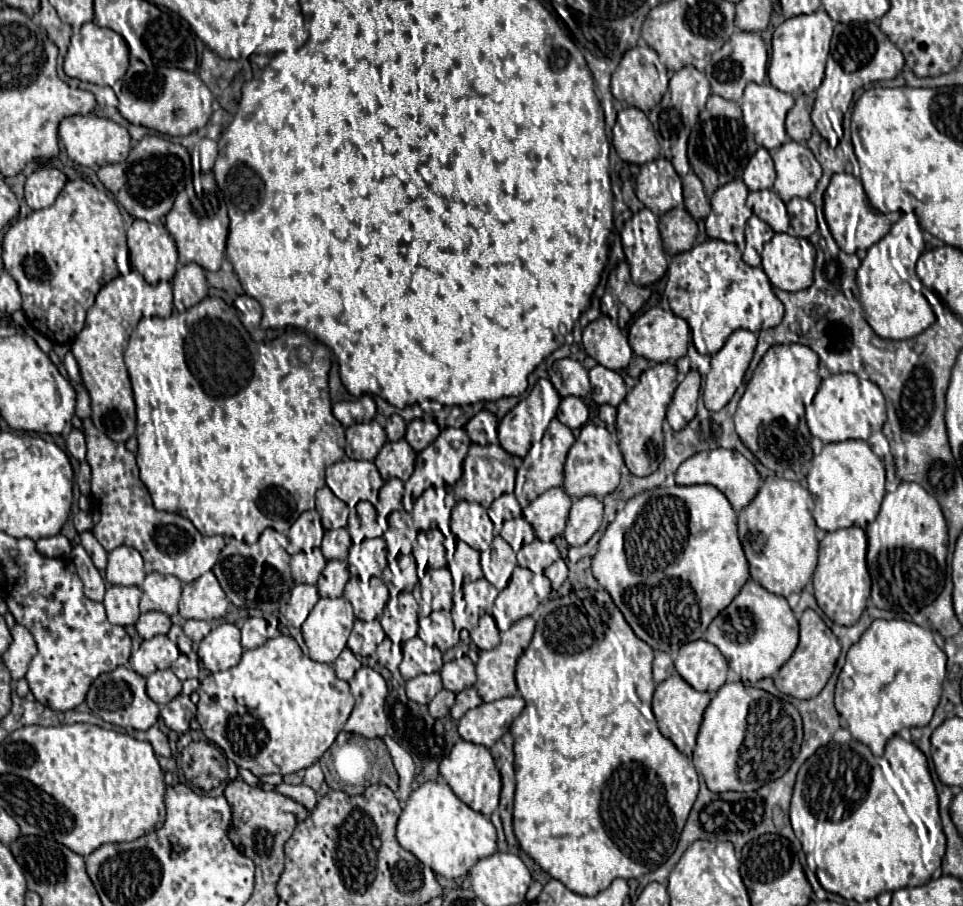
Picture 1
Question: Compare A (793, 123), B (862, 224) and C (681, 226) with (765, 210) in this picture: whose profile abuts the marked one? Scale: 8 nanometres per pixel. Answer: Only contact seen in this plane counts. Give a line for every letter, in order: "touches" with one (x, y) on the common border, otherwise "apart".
A: apart
B: apart
C: apart

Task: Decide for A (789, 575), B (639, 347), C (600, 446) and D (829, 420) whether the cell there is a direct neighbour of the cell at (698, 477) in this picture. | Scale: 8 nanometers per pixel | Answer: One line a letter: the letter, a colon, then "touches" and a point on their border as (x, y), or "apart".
A: touches (753, 497)
B: apart
C: apart
D: apart

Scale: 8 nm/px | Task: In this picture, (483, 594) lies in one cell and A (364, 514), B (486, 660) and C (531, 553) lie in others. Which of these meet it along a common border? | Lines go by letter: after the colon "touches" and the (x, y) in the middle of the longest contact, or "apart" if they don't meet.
A: apart
B: apart
C: apart

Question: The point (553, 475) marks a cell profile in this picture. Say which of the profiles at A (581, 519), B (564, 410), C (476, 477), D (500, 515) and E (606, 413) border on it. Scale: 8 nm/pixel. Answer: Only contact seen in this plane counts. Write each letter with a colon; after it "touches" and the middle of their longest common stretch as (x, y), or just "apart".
A: apart
B: touches (565, 425)
C: touches (515, 476)
D: touches (517, 501)
E: apart

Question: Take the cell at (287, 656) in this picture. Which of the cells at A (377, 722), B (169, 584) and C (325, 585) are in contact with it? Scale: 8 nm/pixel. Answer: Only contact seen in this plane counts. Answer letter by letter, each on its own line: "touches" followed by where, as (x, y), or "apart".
A: touches (353, 705)
B: apart
C: apart

